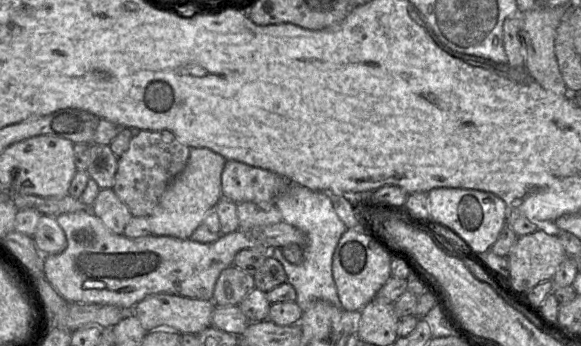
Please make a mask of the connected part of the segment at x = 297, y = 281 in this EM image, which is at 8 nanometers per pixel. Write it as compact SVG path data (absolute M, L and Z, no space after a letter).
M289 183L287 190L275 198L275 205L281 211L284 222L302 230L307 236L307 244L303 248L304 257L300 264L292 264L286 260L282 248L269 251L269 255L281 263L287 275L287 282L296 290L296 303L302 311L307 310L310 304L317 300L343 309L332 275L332 262L335 248L348 228L335 212L330 197L327 193L312 191L298 183Z

